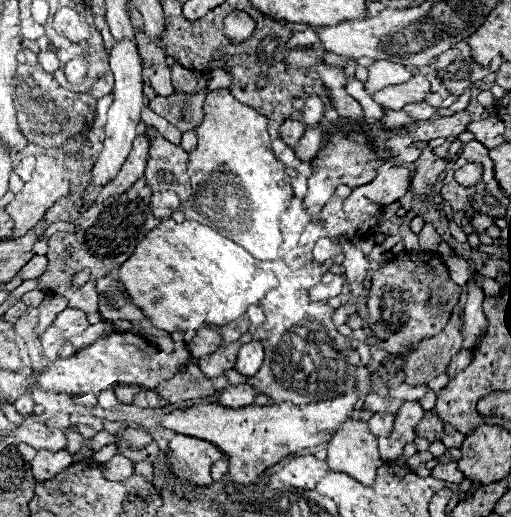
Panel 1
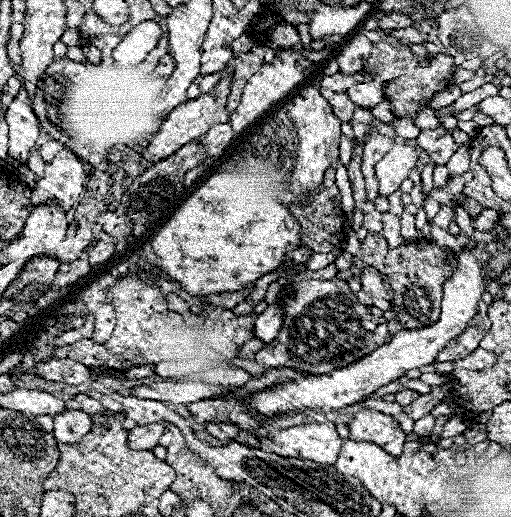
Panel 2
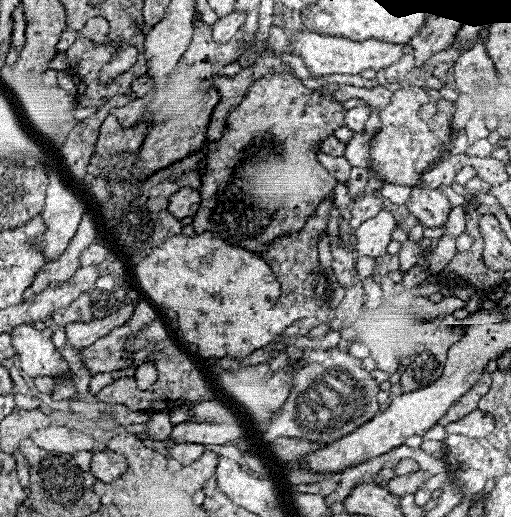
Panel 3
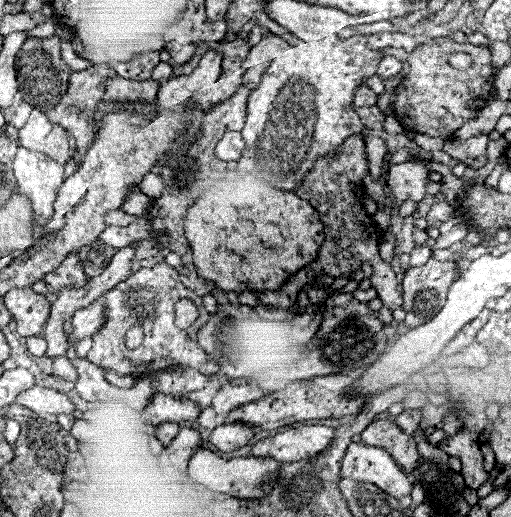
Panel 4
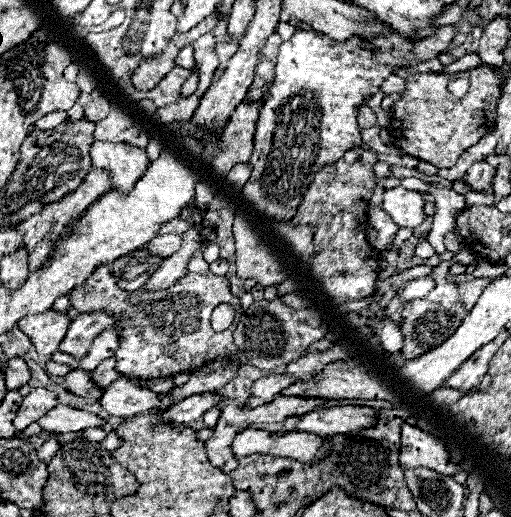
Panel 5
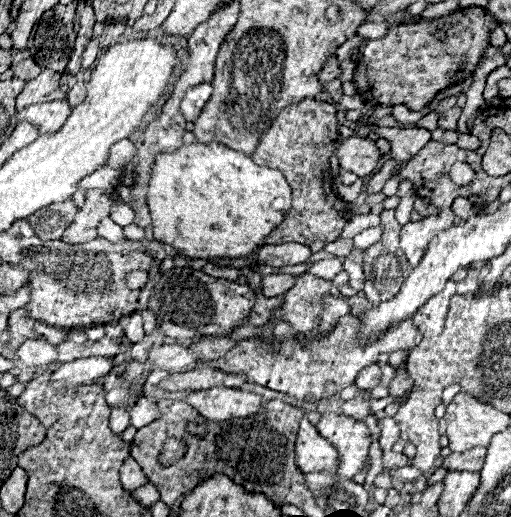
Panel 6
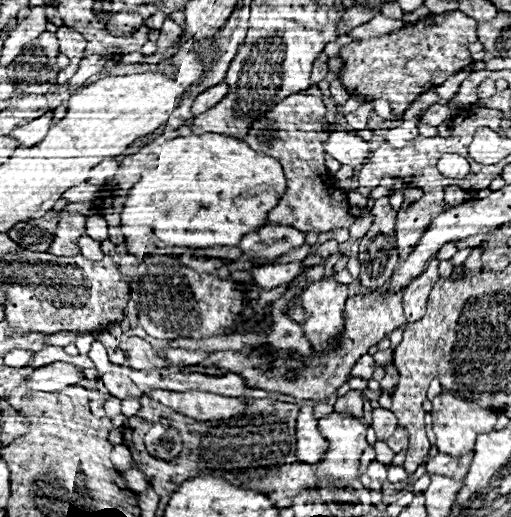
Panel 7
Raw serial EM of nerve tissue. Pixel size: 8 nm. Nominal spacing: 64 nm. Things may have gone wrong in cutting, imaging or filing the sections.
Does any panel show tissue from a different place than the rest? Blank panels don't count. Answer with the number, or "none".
none

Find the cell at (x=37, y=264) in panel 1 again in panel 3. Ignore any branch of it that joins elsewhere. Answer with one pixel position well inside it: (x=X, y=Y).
(x=94, y=255)

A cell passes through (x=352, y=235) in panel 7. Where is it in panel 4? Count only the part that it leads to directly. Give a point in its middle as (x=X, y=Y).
(x=420, y=257)

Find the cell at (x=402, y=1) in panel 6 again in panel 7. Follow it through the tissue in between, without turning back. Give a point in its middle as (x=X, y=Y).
(x=356, y=16)

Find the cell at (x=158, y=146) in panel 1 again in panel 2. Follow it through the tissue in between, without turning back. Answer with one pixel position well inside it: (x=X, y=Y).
(x=218, y=139)

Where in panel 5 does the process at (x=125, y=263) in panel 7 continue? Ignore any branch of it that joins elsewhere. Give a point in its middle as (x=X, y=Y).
(x=239, y=287)

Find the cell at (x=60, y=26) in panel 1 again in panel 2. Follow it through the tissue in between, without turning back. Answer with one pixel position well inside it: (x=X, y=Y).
(x=111, y=7)

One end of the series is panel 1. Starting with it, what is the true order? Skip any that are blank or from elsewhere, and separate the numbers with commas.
1, 2, 3, 4, 5, 6, 7

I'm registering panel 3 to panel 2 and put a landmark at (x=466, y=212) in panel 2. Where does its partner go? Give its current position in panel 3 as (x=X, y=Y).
(x=451, y=284)

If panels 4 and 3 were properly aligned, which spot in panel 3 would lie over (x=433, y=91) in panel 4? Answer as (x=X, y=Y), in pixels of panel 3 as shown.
(x=400, y=142)

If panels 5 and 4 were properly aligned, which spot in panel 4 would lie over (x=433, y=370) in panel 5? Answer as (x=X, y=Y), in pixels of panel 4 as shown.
(x=431, y=338)

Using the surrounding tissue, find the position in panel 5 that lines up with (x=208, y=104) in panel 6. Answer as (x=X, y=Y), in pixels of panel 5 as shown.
(x=252, y=176)

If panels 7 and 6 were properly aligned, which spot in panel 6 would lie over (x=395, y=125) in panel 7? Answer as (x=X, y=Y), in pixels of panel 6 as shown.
(x=410, y=128)

